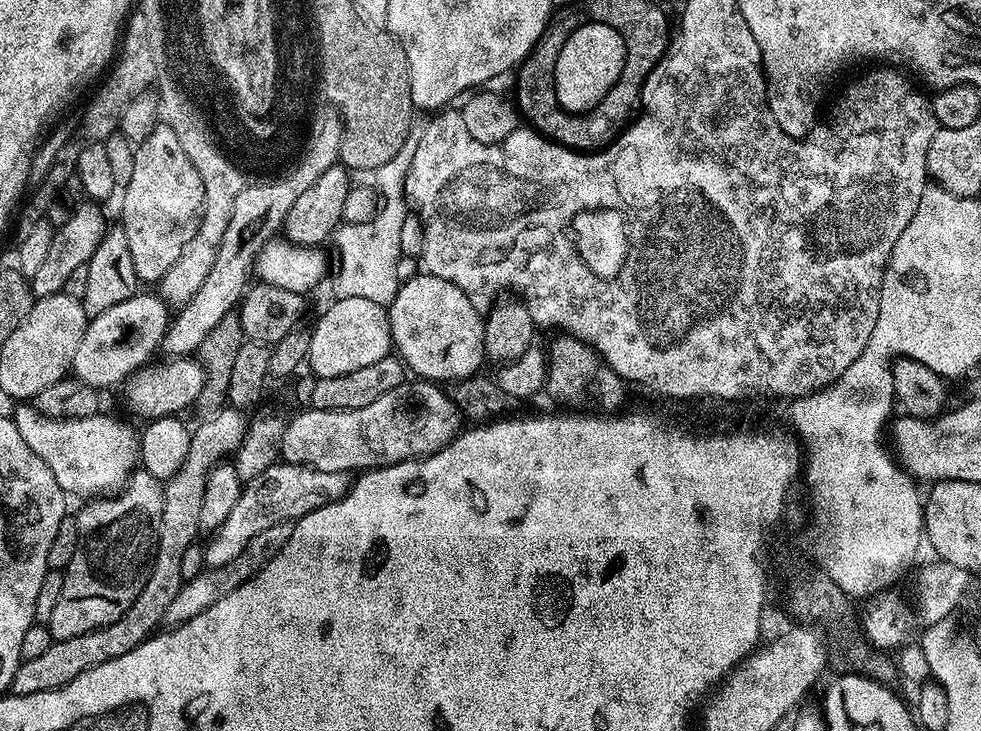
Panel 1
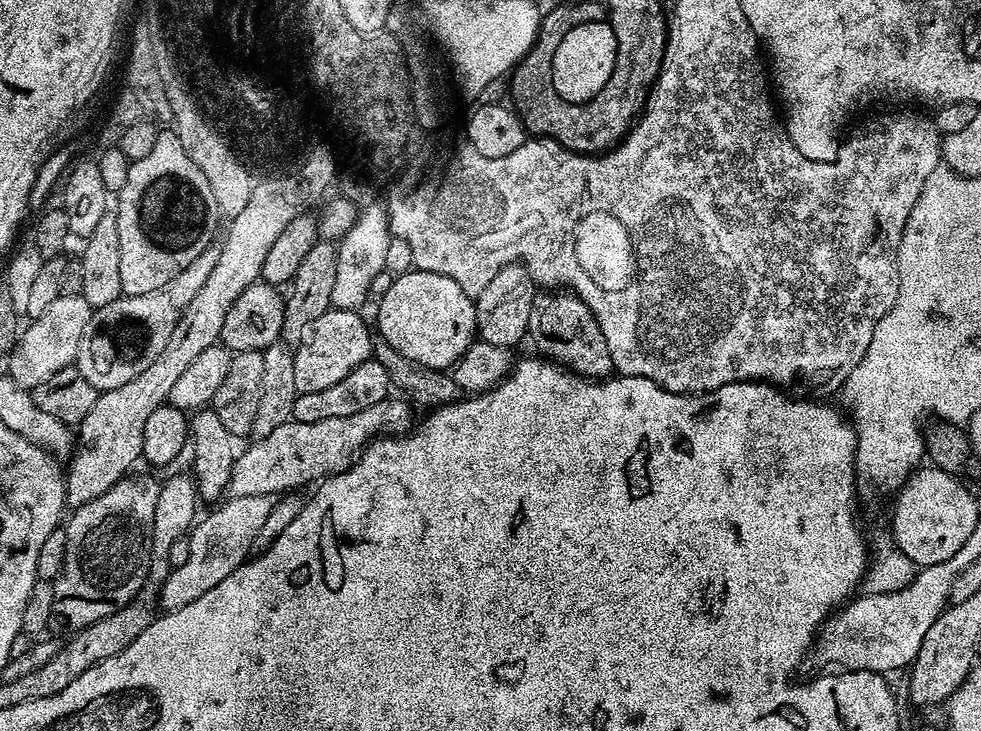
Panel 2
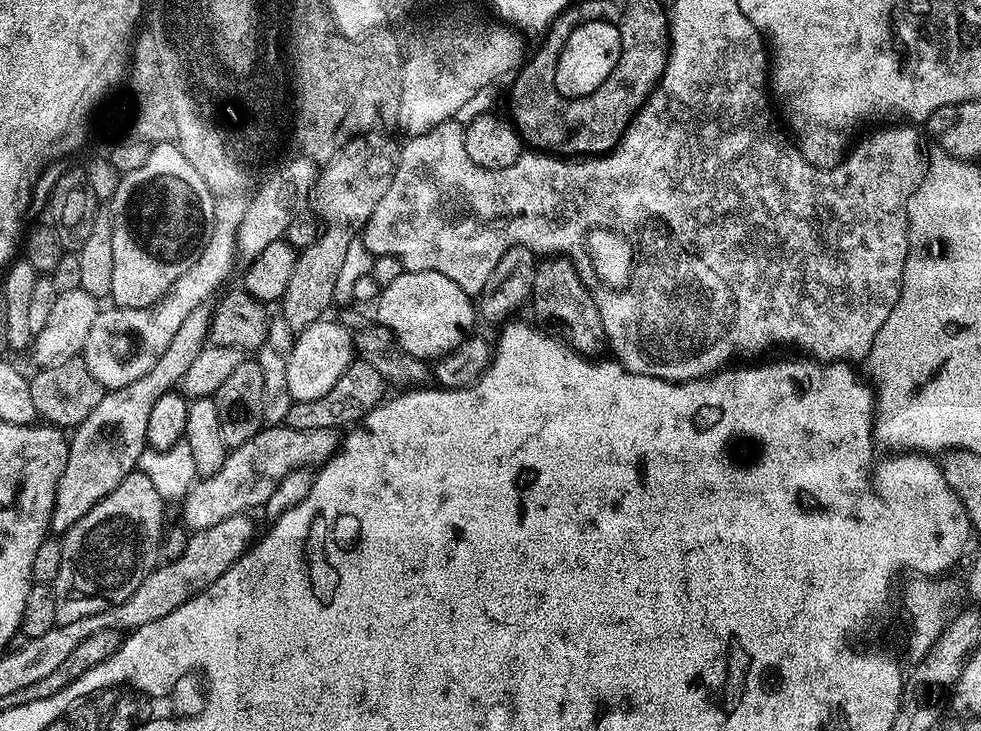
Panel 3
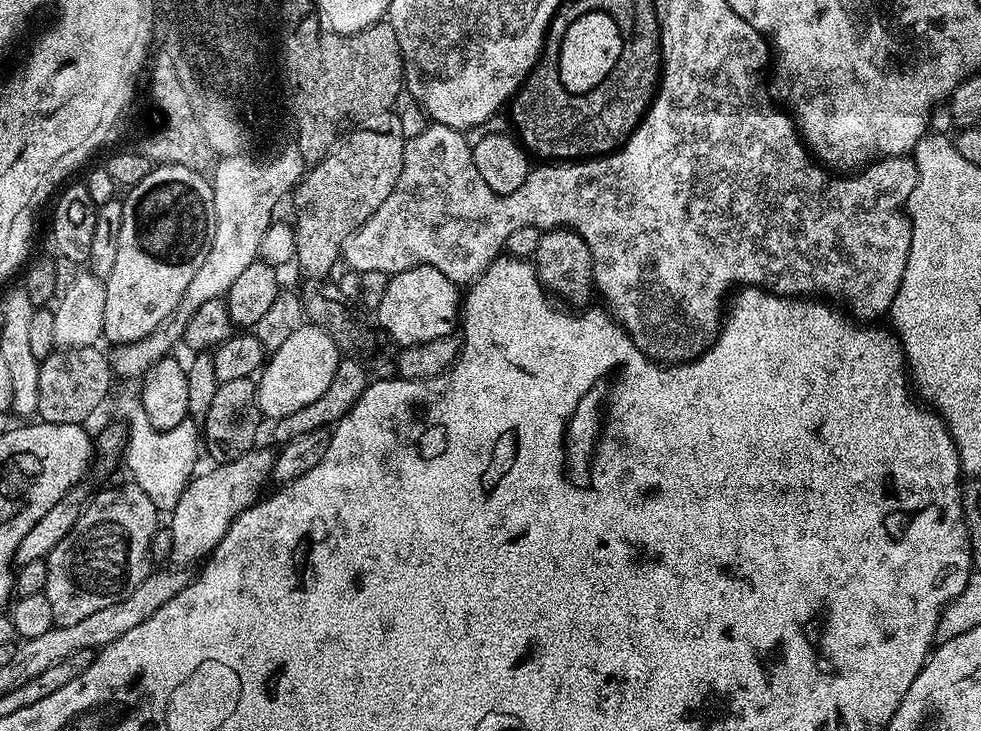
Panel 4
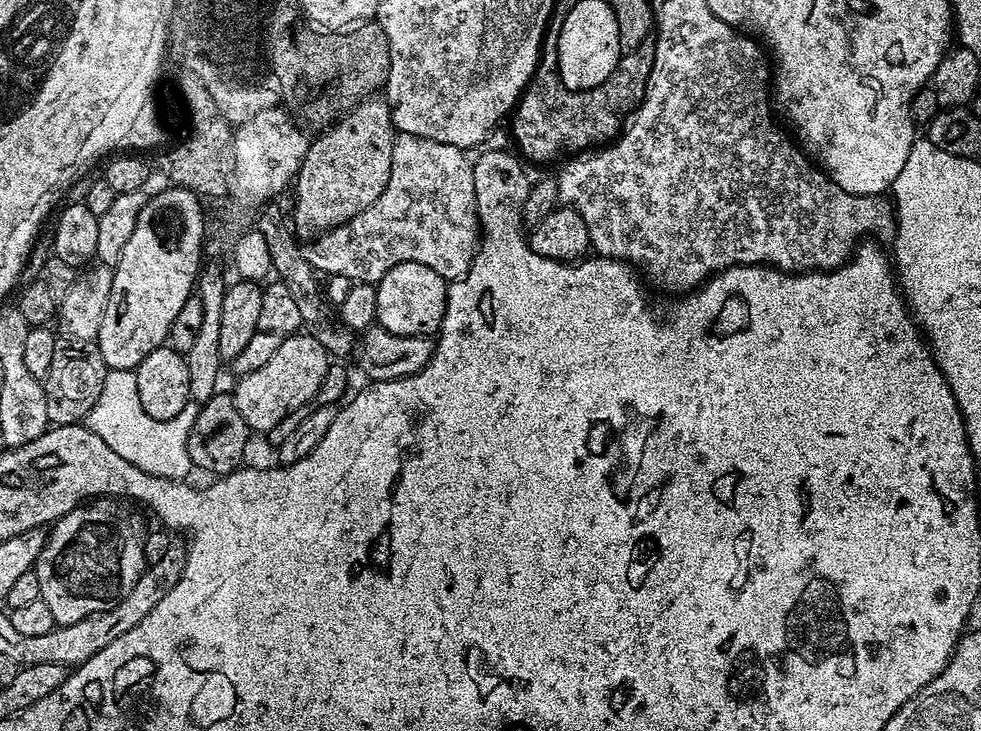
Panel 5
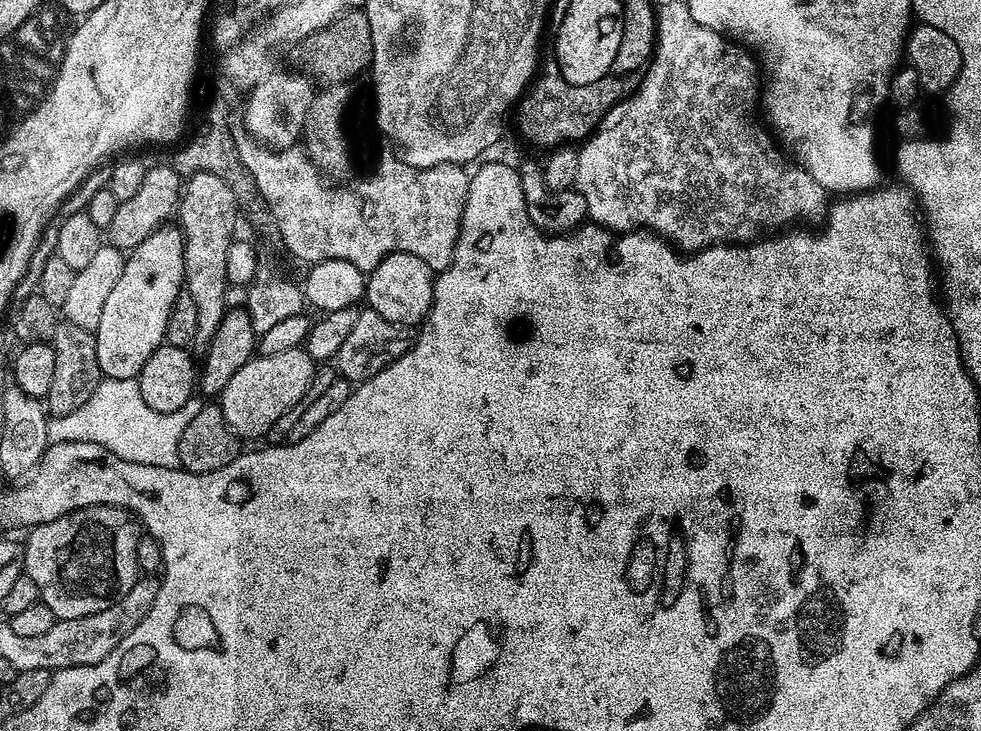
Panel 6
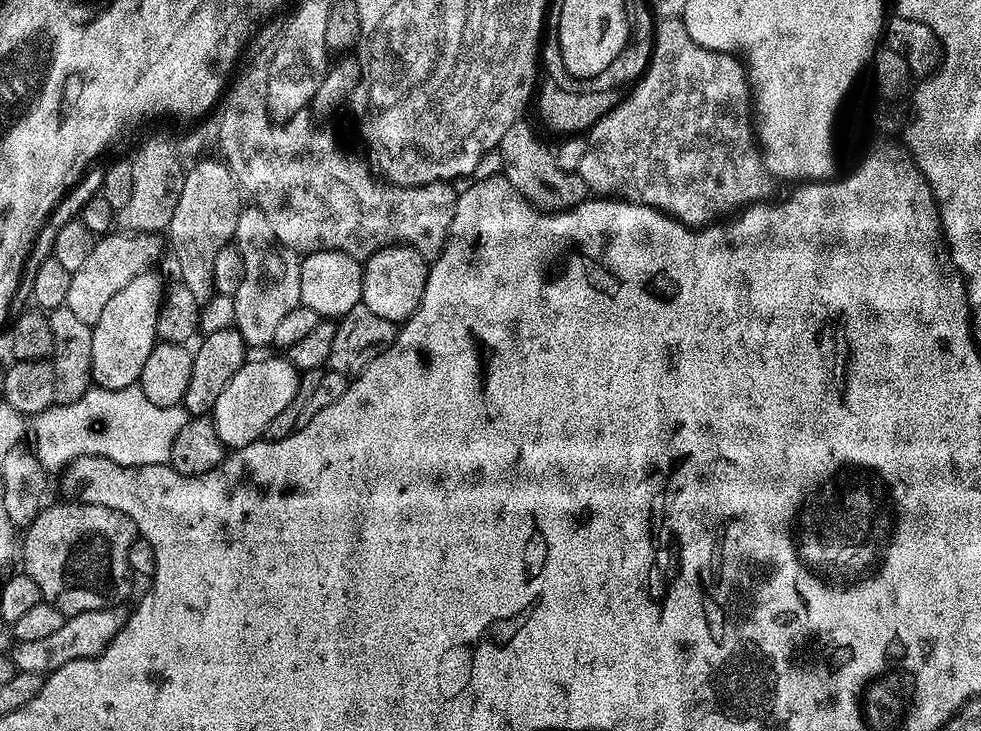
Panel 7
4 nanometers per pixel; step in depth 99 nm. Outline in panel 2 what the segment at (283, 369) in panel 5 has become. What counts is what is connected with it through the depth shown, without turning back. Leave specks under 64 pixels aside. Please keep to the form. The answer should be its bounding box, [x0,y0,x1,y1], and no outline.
[294,307,374,393]

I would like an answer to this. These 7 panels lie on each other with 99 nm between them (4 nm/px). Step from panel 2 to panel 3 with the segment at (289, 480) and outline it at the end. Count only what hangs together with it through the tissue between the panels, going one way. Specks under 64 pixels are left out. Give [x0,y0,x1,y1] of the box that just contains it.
[182,426,338,532]

